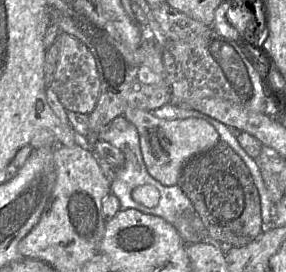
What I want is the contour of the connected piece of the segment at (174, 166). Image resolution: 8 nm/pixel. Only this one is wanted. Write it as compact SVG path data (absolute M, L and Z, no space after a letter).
M139 109L128 110L122 116L137 128L148 173L164 186L177 185L185 162L212 148L220 140L217 130L202 119L165 120Z

